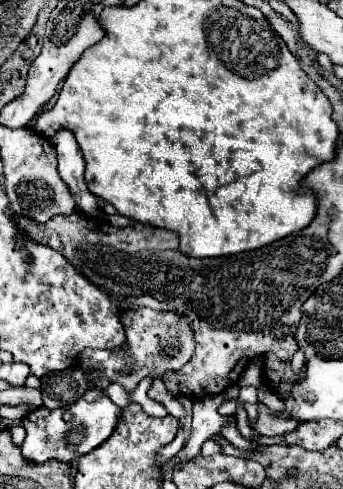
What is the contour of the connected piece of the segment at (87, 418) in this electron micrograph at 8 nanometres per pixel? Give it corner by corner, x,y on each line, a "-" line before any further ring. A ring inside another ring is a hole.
105,396
97,398
91,404
85,400
77,400
69,406
69,412
73,414
73,426
77,426
79,422
87,426
87,438
77,444
77,458
103,444
115,430
117,420
121,416
121,408

